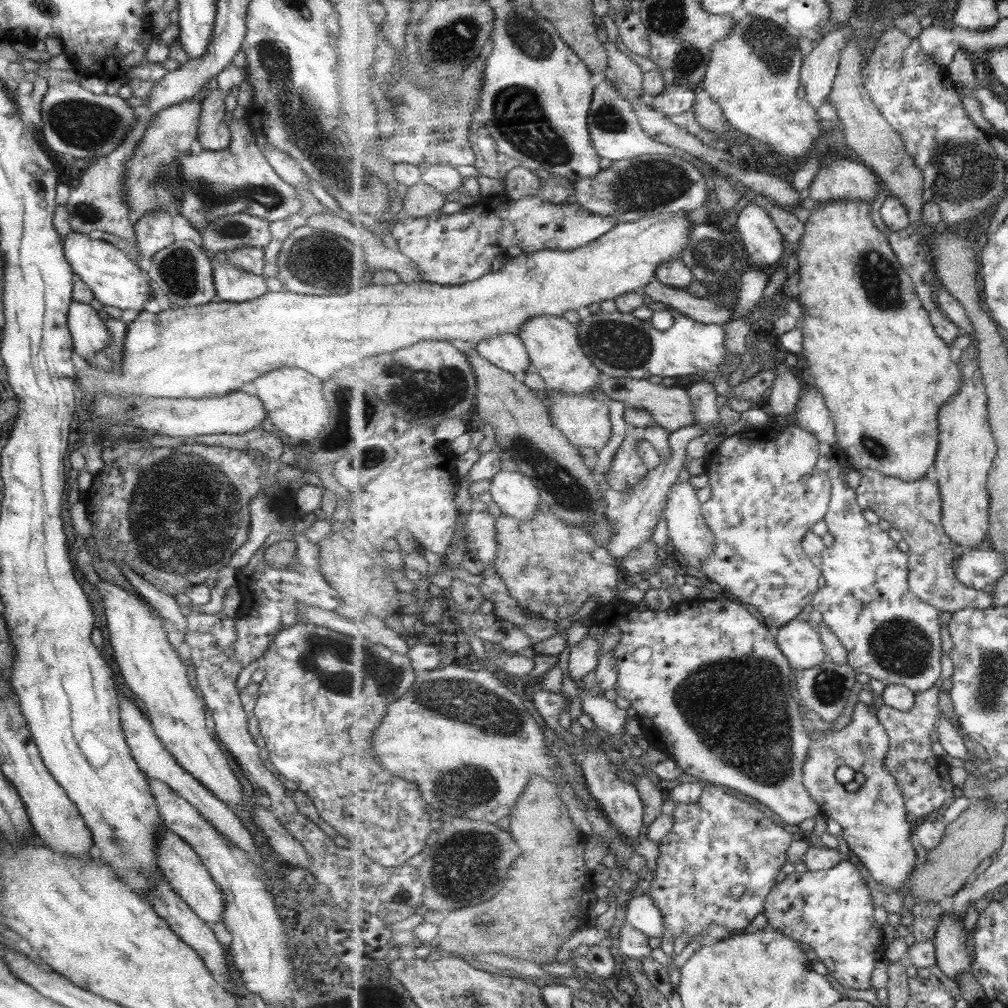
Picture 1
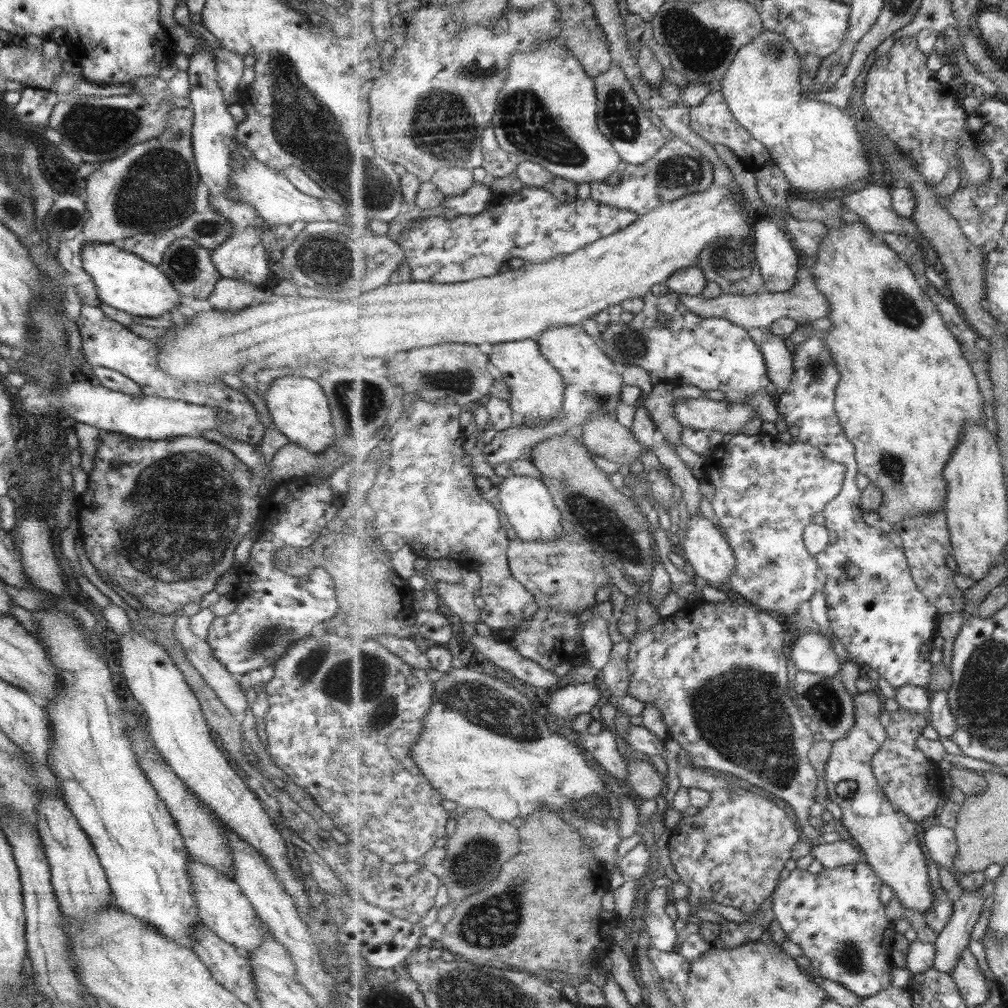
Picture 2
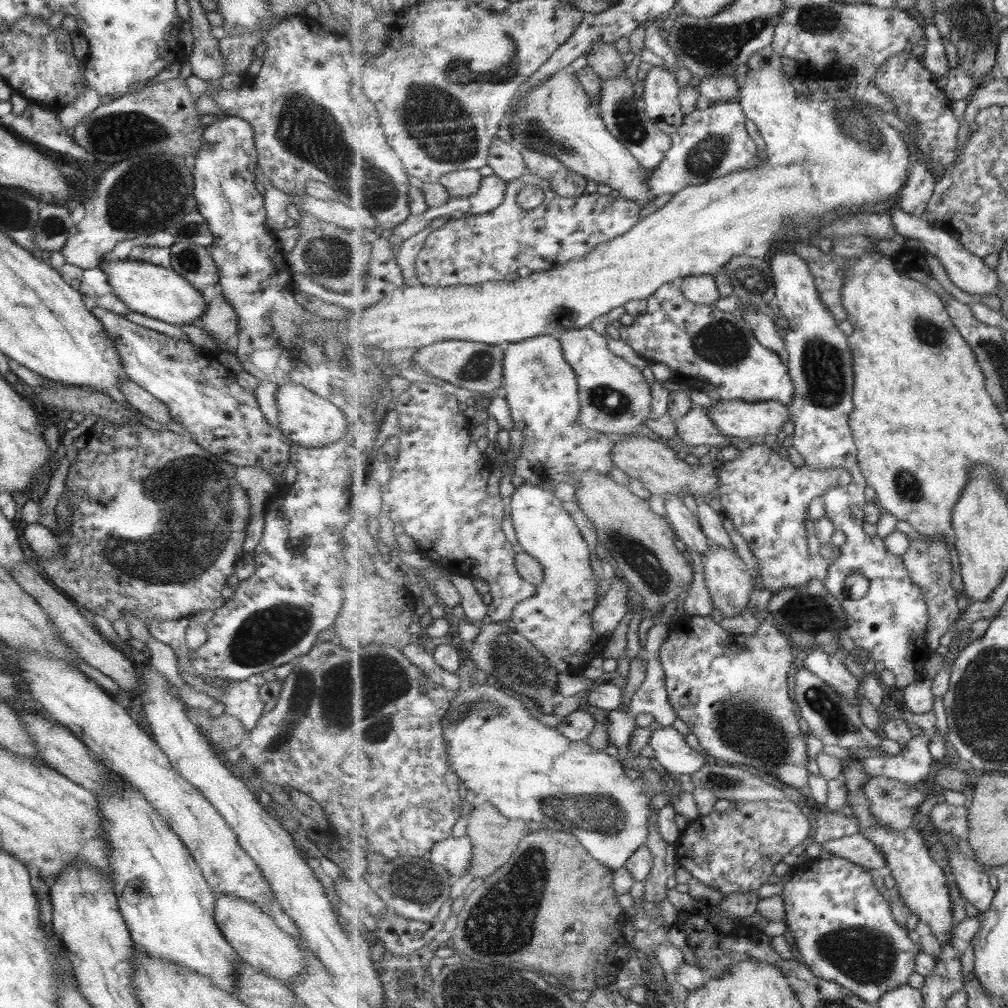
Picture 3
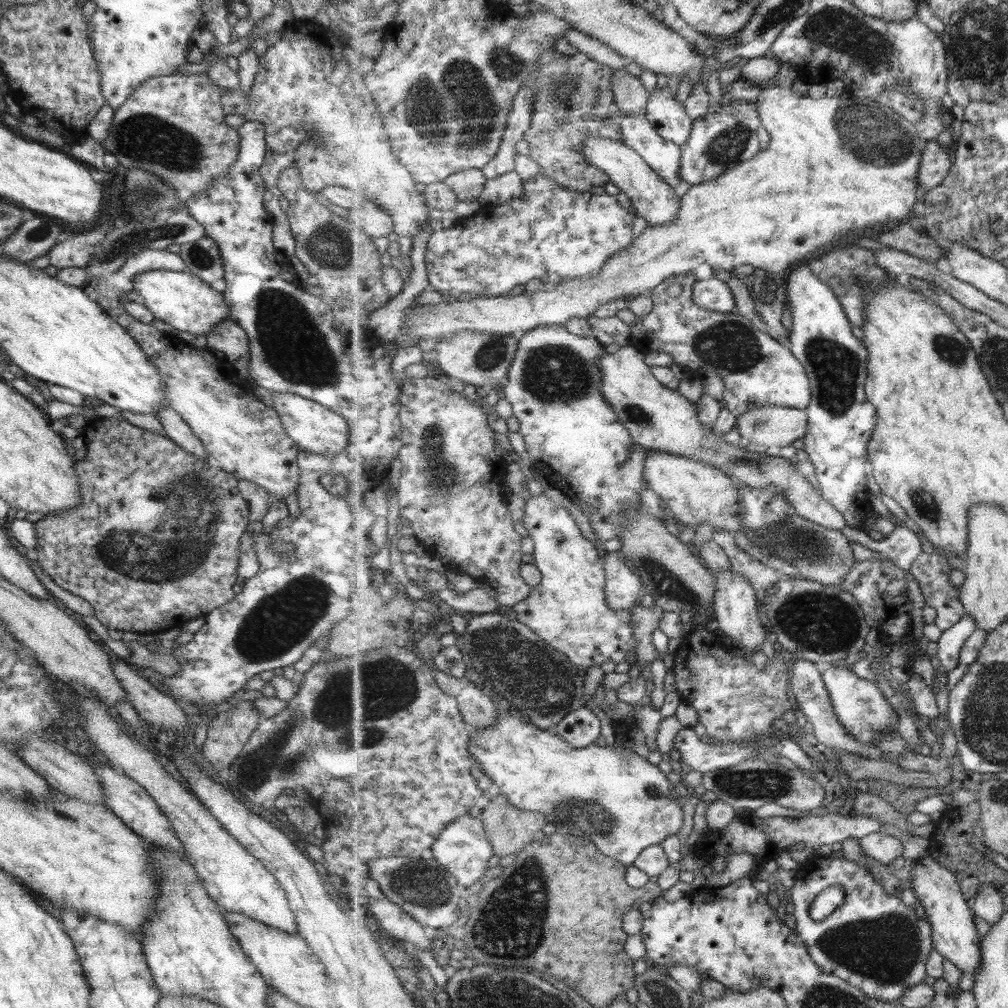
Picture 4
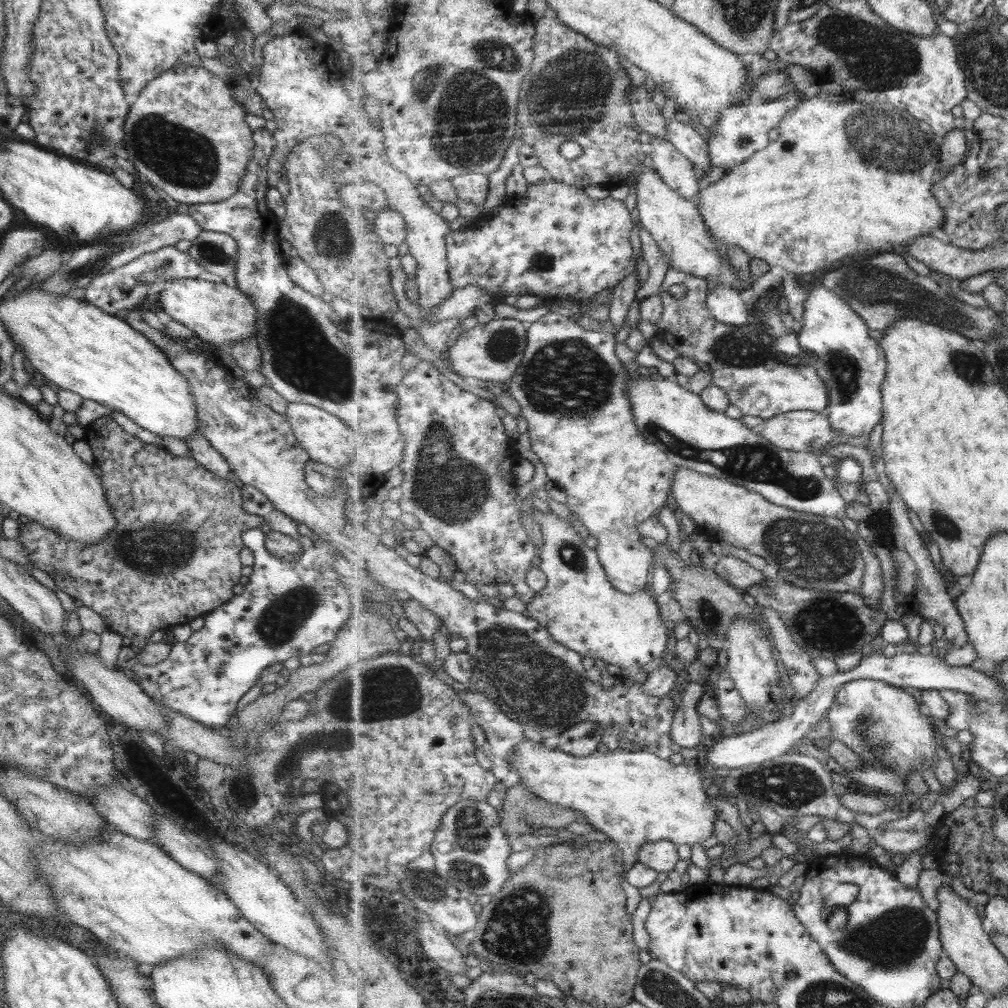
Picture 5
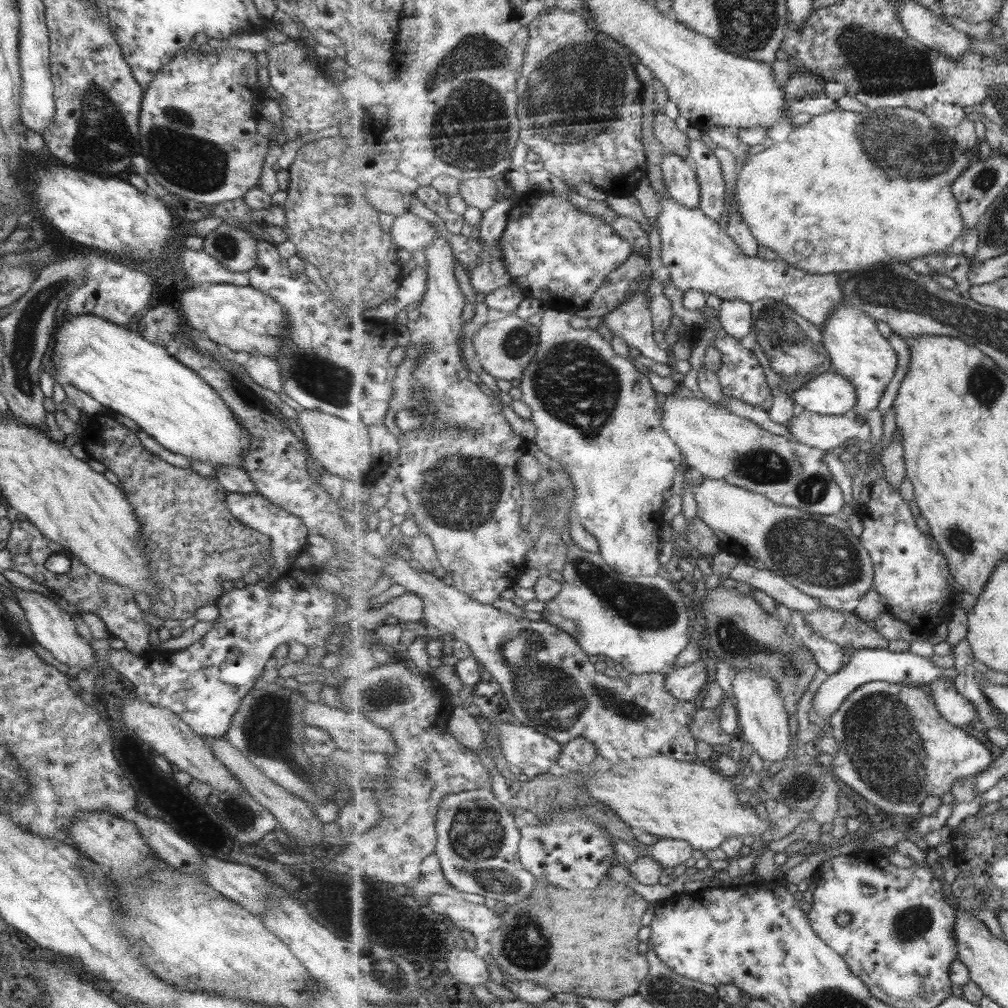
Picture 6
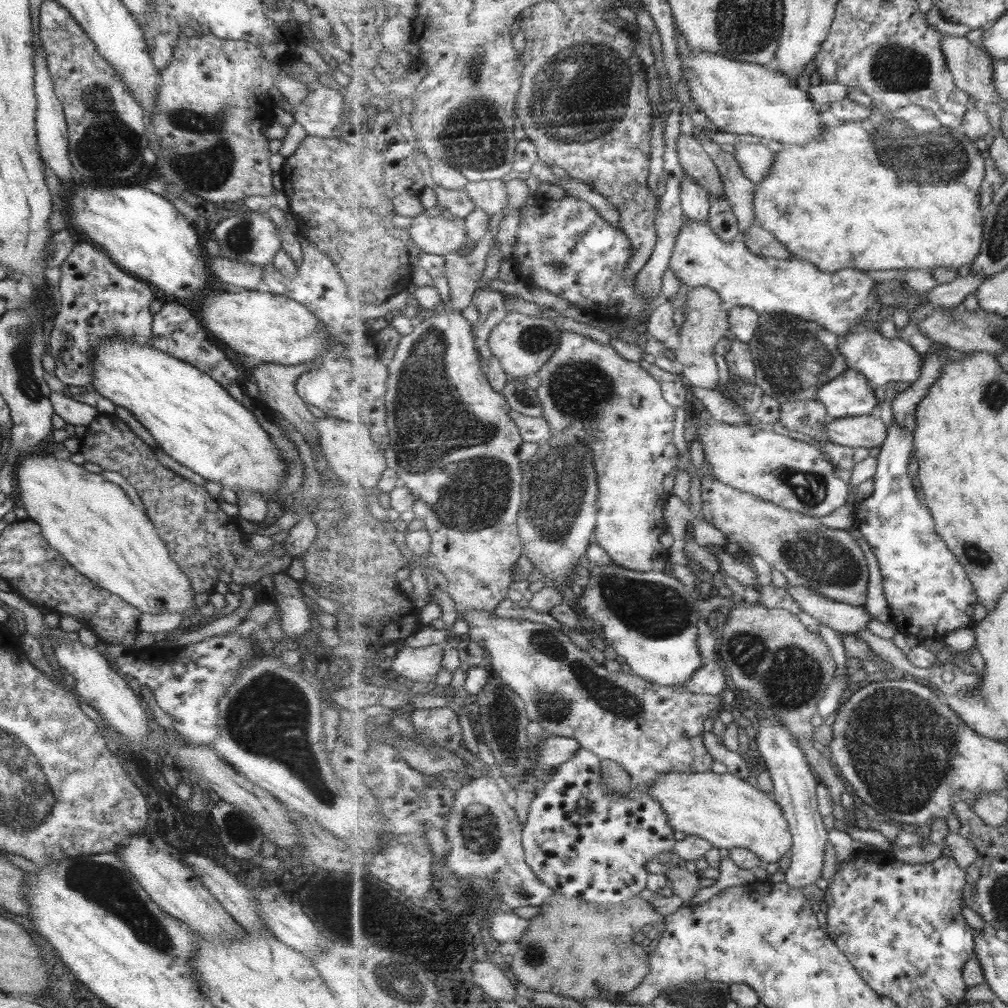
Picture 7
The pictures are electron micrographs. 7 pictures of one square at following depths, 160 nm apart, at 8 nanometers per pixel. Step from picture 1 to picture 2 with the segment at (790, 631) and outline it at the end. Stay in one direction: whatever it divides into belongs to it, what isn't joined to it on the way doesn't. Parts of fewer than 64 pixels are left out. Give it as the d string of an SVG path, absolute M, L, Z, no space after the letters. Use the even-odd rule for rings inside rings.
M824 632L801 633L792 644L791 656L798 671L835 677L841 670L842 661Z

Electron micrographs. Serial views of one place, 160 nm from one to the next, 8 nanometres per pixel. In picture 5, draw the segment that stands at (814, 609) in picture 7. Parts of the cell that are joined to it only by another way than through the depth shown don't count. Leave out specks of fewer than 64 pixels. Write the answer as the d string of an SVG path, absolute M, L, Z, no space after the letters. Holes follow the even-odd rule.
M723 556L718 560L714 568L716 573L724 580L741 590L750 590L757 583L762 583L769 578L757 568L753 568L749 562L733 558L733 556Z

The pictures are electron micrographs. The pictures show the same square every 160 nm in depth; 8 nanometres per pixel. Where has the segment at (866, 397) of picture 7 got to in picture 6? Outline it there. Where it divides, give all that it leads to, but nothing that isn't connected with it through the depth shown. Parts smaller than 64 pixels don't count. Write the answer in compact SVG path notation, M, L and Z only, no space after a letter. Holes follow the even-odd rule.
M833 371L808 379L806 387L791 393L799 409L841 416L853 412L858 401L855 385L846 376Z

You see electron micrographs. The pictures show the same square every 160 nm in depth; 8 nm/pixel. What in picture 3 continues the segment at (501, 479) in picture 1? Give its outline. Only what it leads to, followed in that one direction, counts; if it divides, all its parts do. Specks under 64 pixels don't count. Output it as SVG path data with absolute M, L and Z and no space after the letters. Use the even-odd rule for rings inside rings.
M524 482L515 489L511 499L509 515L512 517L518 544L525 553L537 558L546 572L543 584L536 587L538 590L536 595L515 607L512 616L514 629L525 638L532 640L537 650L543 652L550 660L554 670L581 675L587 666L599 663L603 644L607 641L595 632L592 619L593 611L598 605L595 598L599 590L599 578L593 574L591 568L591 548L587 548L587 542L583 540L573 516L563 508L563 501L559 500L546 485L533 486L529 482Z

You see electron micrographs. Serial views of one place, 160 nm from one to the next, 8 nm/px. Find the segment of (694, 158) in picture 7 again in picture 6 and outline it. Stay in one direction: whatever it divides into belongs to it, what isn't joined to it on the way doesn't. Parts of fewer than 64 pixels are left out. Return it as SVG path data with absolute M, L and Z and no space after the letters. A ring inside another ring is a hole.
M656 108L653 120L655 136L664 144L667 152L677 153L679 156L690 158L690 139L685 132L681 132L675 124L675 119L669 118L664 109Z

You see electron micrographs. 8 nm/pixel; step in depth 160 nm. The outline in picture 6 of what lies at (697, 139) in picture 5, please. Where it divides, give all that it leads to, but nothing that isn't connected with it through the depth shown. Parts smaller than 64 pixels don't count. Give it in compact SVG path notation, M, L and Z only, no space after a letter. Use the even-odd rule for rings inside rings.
M690 140L690 162L698 173L698 181L702 188L700 210L706 216L719 222L721 213L725 210L727 184L723 180L721 162L709 148L700 140Z

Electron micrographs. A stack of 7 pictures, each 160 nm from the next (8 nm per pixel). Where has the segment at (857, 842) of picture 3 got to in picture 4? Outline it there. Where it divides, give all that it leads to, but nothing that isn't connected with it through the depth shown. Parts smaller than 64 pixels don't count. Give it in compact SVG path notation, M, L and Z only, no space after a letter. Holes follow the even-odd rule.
M880 830L858 839L858 844L866 856L888 865L903 855L903 843L891 836L883 834Z

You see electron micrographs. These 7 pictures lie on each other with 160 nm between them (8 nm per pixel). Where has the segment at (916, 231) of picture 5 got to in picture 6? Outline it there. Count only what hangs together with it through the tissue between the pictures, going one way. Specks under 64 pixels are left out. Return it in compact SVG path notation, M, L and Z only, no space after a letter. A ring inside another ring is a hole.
M909 107L880 108L877 111L867 109L861 113L843 109L826 112L795 127L787 139L767 147L761 154L753 155L744 162L736 179L739 213L761 246L774 250L780 260L807 272L820 275L847 274L850 271L858 271L859 268L877 266L879 263L909 263L914 258L946 252L963 234L965 223L963 214L959 211L958 200L952 191L952 184L971 166L969 156L965 156L965 153L966 150L955 142L952 132L935 124L922 112Z

